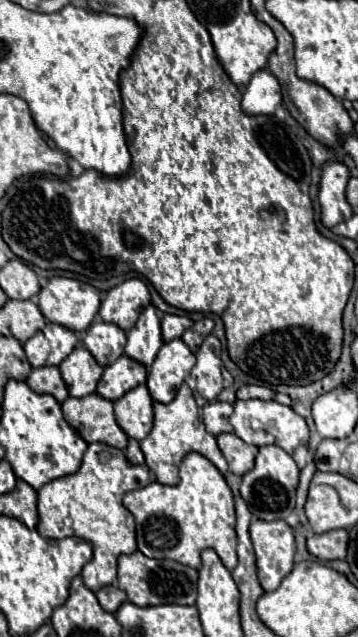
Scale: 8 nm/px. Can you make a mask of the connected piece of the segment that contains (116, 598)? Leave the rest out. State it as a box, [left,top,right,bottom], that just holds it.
[95,585,127,613]

